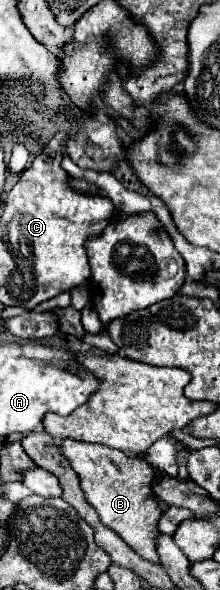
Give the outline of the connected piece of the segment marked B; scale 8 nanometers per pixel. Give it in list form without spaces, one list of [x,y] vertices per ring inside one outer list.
[[[63,440],[61,450],[81,480],[81,488],[89,504],[97,510],[101,522],[113,528],[143,560],[159,562],[157,556],[157,520],[161,508],[153,494],[153,468],[121,450],[101,444],[81,444],[77,440]]]

